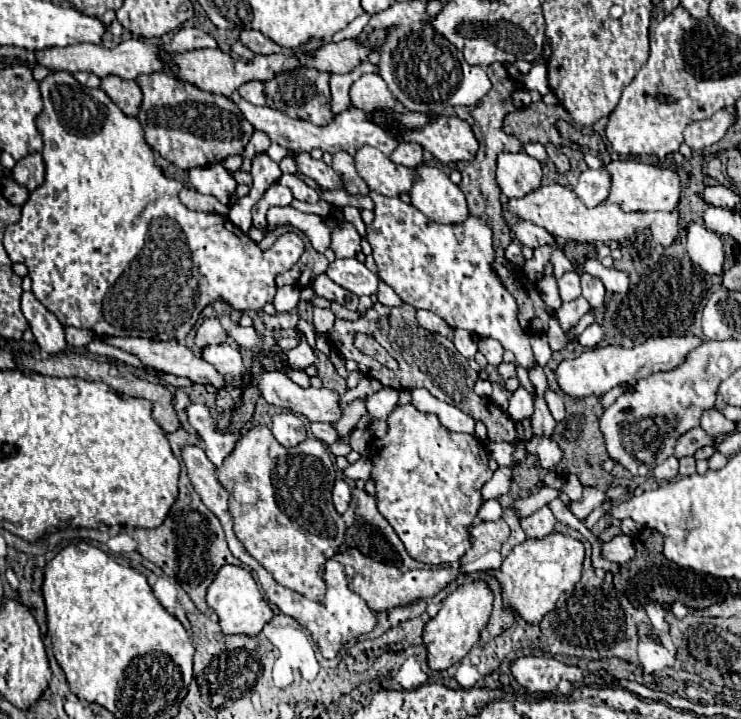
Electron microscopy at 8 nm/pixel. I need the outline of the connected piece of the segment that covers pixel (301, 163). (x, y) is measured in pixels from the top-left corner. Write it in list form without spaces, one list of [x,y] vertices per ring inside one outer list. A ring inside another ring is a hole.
[[[295,153],[295,161],[297,161],[299,171],[303,175],[315,179],[323,191],[343,189],[343,179],[339,179],[339,175],[335,175],[333,167],[329,167],[325,161],[315,161],[315,159],[311,159],[309,153]]]

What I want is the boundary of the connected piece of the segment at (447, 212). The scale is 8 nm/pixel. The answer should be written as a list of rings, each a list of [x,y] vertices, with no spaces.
[[[421,163],[415,171],[419,171],[419,183],[411,187],[411,205],[437,223],[461,223],[467,219],[465,195],[441,169]]]

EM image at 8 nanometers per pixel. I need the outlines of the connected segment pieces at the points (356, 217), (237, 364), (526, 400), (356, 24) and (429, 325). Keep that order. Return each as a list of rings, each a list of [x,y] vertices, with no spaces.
[[[341,207],[341,209],[339,209],[339,213],[343,215],[343,219],[345,219],[345,221],[351,221],[351,223],[355,225],[355,229],[365,237],[365,223],[361,221],[359,209],[355,209],[355,207]]]
[[[221,343],[215,347],[203,347],[203,359],[211,363],[221,375],[227,375],[227,377],[245,373],[239,349],[231,347],[229,343]]]
[[[519,387],[511,393],[511,399],[509,399],[509,409],[507,409],[509,417],[517,423],[521,419],[527,419],[533,415],[533,395],[525,389],[525,387]]]
[[[363,13],[363,15],[359,15],[357,19],[353,19],[345,29],[341,29],[339,33],[335,33],[333,37],[331,37],[331,41],[333,43],[339,43],[339,41],[343,41],[343,39],[355,39],[361,31],[363,31],[363,27],[367,25],[367,21],[371,19],[371,15],[369,13]]]
[[[417,311],[417,321],[419,321],[421,327],[425,327],[431,333],[439,333],[439,335],[445,335],[445,337],[453,335],[453,329],[447,327],[447,323],[443,323],[443,319],[439,319],[431,311]]]

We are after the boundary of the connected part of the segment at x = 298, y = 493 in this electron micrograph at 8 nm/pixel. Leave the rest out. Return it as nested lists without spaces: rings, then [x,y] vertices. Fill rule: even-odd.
[[[251,427],[245,431],[233,453],[217,469],[219,483],[231,493],[231,513],[235,519],[235,533],[245,549],[285,587],[299,591],[311,601],[323,601],[325,583],[319,575],[321,565],[333,557],[343,543],[345,521],[331,503],[331,487],[335,483],[333,455],[323,441],[309,437],[295,447],[283,447],[267,427]]]

